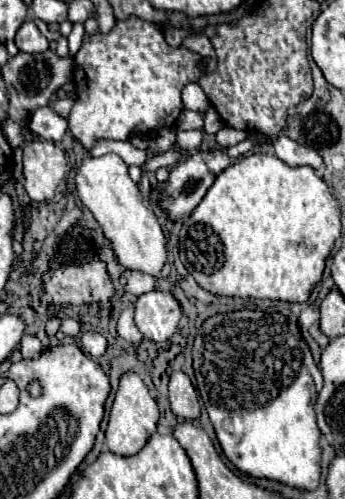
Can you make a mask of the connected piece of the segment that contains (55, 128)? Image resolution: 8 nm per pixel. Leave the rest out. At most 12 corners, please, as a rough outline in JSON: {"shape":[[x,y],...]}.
{"shape":[[51,106],[37,108],[27,122],[33,136],[59,142],[67,118]]}

